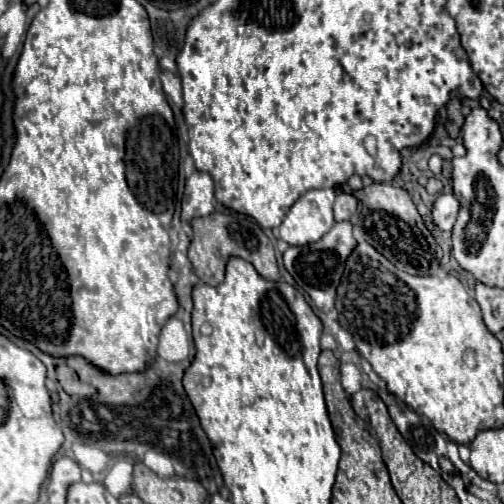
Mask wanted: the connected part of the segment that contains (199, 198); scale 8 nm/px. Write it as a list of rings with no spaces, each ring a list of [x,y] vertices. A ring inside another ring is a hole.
[[[195,171],[187,183],[181,203],[181,219],[191,221],[195,217],[207,217],[213,213],[213,181],[207,173]]]

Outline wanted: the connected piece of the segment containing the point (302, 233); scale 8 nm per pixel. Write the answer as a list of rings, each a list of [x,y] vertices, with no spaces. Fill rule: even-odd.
[[[313,189],[299,197],[279,227],[281,239],[295,247],[319,241],[335,223],[331,209],[335,195],[335,189]]]

